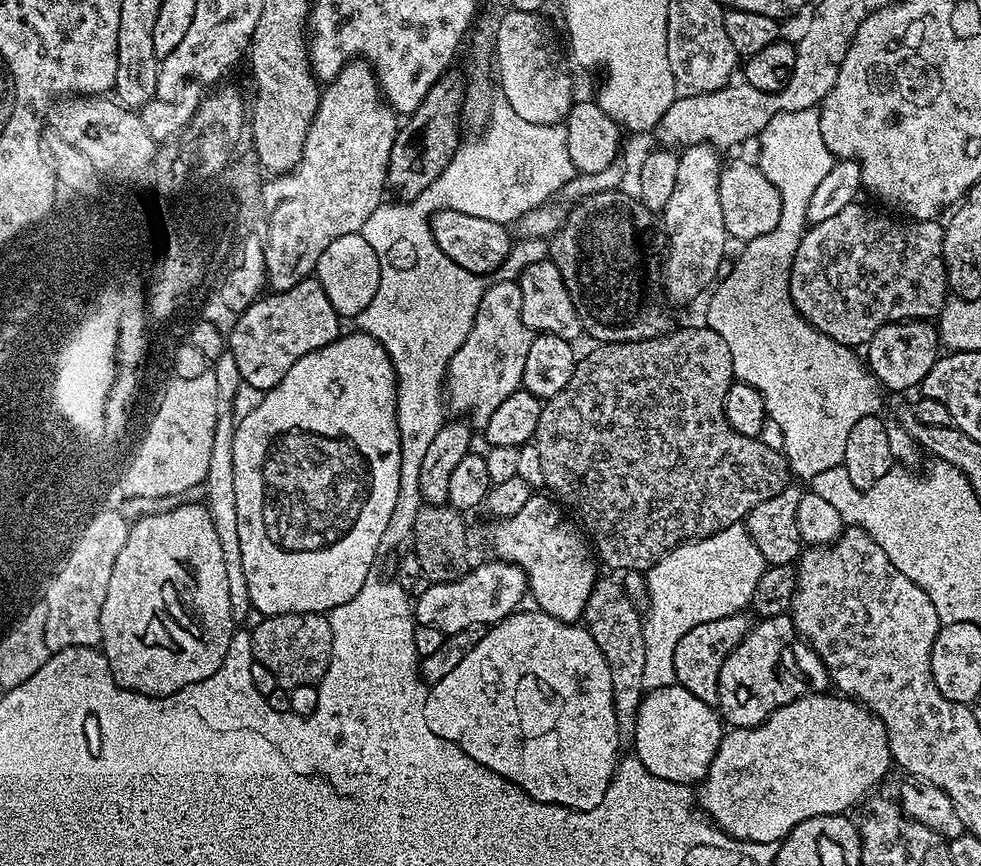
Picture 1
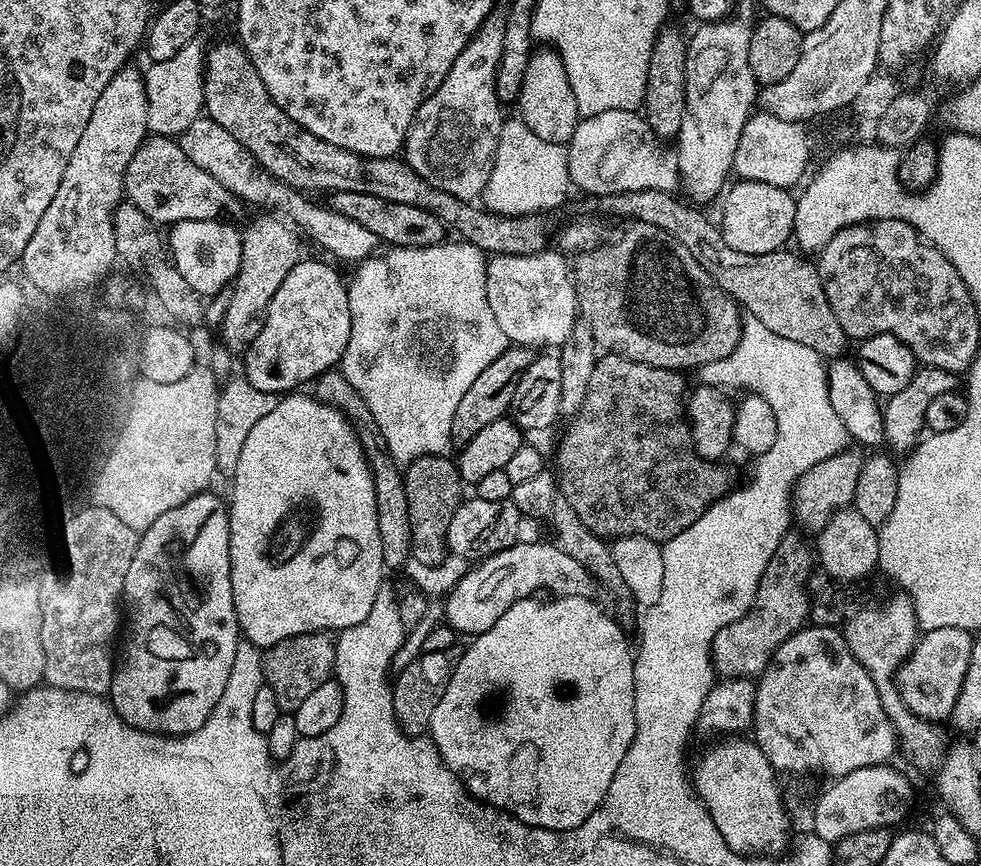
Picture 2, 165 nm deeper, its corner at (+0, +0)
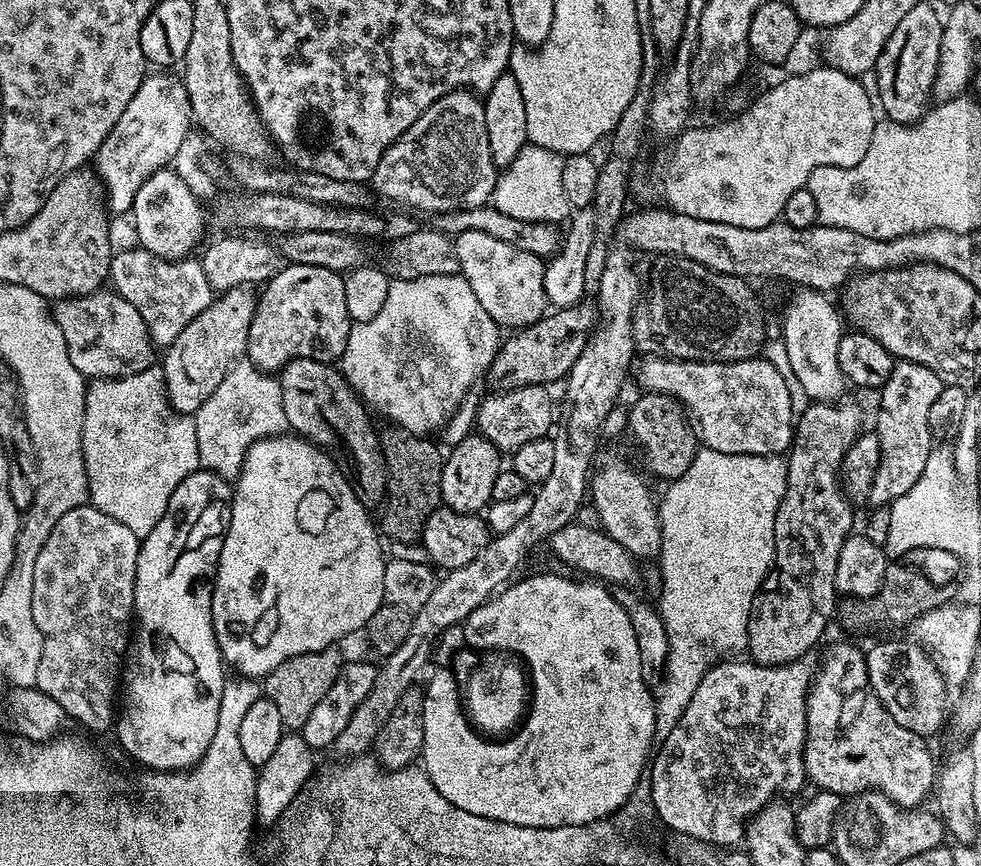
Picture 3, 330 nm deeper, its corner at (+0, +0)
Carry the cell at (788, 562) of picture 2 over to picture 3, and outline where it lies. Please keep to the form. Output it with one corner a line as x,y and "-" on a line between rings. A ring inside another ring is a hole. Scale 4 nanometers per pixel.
845,402
833,403
809,403
803,411
799,413
798,419
794,424
794,435
792,438
792,446
787,453
786,461
788,466
788,481
786,482
785,496
778,506
778,514
774,518
774,538
776,539
776,559
774,567
764,578
762,591
757,595
756,601
752,604
752,616
748,620
748,638
746,641
746,652
749,652
751,659
757,664
763,664
765,668
773,668
774,666
782,666
783,664
794,664
805,659
804,655
819,642
824,636
824,631
828,628
828,623
834,620
834,613
837,611
838,593
836,590
836,571
838,570
838,554
842,554
842,546
846,542
848,536
853,535
852,528
852,504
853,501
846,495
845,489
842,487
841,480
841,464
847,450
862,433
860,427
860,412
852,404
844,404

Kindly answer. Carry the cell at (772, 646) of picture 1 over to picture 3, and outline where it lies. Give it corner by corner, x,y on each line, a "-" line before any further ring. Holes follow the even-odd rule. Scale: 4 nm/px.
852,644
834,645
832,653
824,660
820,677
811,681
806,703
808,736
804,739
804,770
807,779
817,784
817,789
834,792
844,798
869,790
884,792
904,810
919,809
923,805
920,803
933,795
937,786
938,760
928,749
929,741
894,722
868,682
868,661
863,651
859,652

